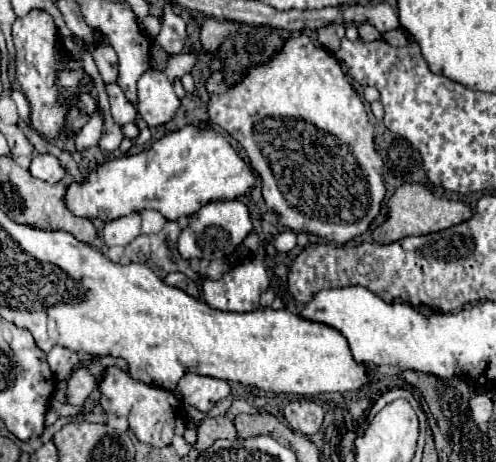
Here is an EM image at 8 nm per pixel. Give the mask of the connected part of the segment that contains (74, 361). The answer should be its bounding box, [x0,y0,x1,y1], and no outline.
[47,346,81,380]

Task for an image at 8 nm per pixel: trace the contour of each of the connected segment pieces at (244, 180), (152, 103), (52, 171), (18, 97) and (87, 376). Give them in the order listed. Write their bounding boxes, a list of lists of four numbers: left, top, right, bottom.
[[67,126,255,220],[137,70,181,126],[29,154,65,184],[11,92,29,120],[67,368,97,406]]

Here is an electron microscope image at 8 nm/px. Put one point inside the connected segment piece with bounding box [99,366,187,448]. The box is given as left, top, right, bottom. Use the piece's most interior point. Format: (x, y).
(155, 415)

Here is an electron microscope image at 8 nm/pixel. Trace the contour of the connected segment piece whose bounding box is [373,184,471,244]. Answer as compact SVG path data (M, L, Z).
M403 184L387 200L387 220L377 230L373 230L373 240L377 244L389 244L389 242L401 240L405 236L439 232L439 230L445 230L459 222L465 222L469 218L471 218L471 210L465 204L437 198L423 184Z

